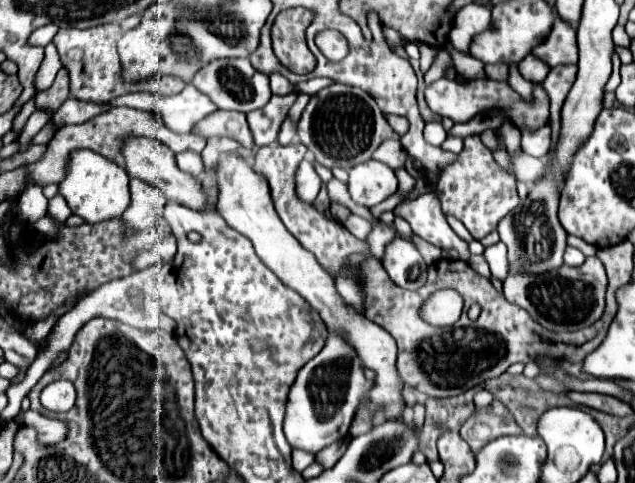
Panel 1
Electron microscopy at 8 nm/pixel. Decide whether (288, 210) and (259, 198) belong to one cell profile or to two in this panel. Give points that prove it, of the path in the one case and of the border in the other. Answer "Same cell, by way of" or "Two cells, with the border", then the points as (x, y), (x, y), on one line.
Two cells, with the border (253, 161), (255, 171), (264, 175), (264, 178), (267, 178), (276, 212), (281, 218), (283, 225), (307, 251), (315, 255), (319, 265), (334, 276)

